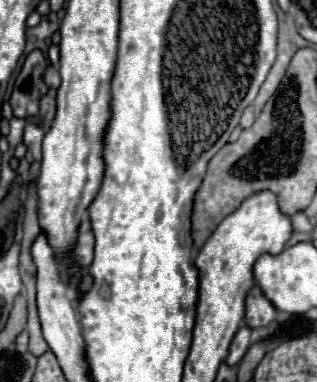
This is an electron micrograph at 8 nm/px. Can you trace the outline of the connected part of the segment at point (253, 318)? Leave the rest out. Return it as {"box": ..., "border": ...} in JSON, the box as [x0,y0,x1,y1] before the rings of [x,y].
{"box":[245,284,277,328],"border":[[[255,284],[247,296],[247,312],[245,312],[245,324],[249,328],[261,328],[271,324],[277,318],[277,308],[265,298],[261,288]]]}

